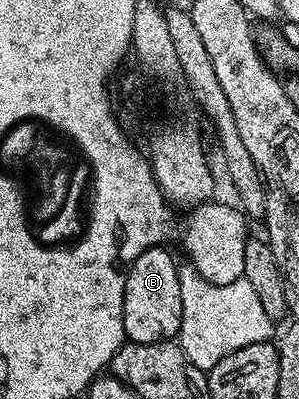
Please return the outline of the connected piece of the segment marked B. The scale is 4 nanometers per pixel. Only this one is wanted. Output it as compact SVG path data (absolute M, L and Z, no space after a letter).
M157 245L146 249L128 264L124 277L124 334L133 343L167 343L180 334L182 289L178 285L180 267L167 251Z

